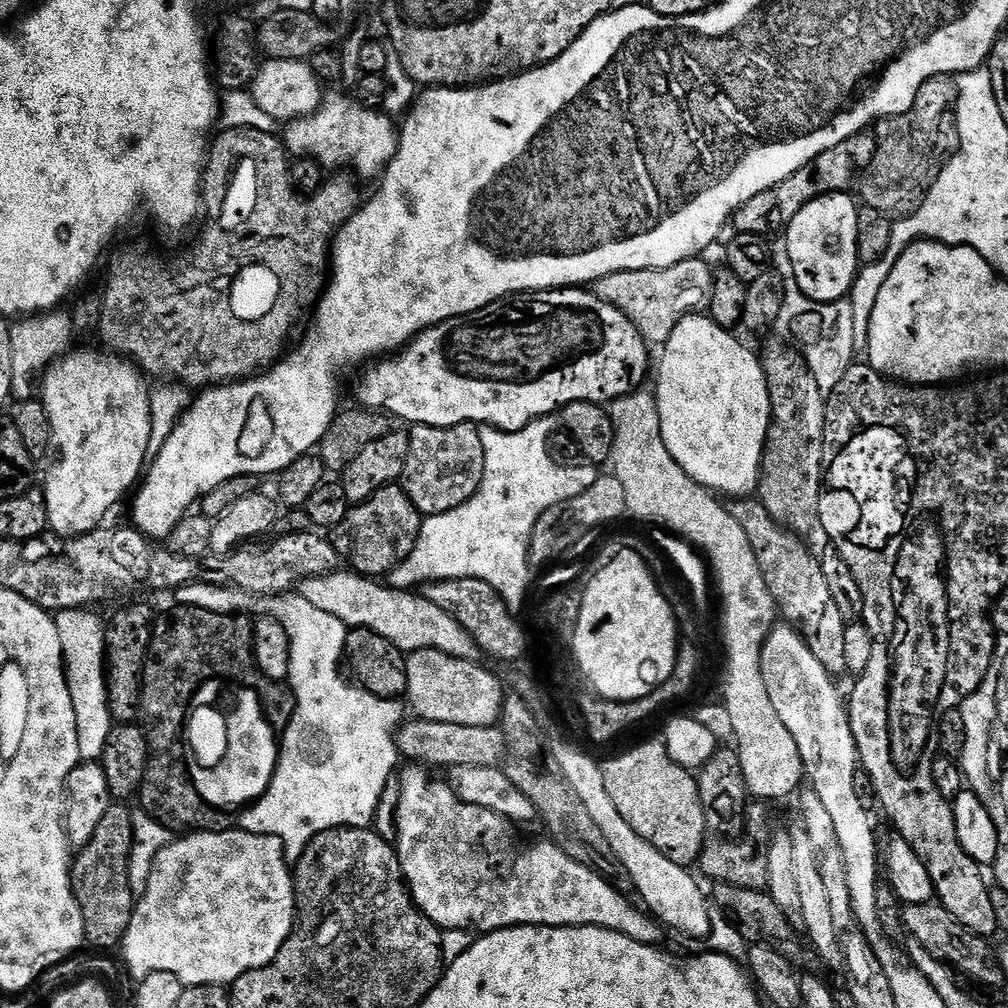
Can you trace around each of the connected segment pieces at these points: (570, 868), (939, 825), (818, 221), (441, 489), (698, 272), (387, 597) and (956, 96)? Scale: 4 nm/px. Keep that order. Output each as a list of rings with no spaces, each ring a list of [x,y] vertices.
[[[410,767],[414,768],[408,768],[404,773],[401,771],[398,776],[398,851],[404,879],[410,885],[416,907],[441,929],[481,928],[479,931],[487,934],[497,932],[499,928],[531,924],[547,928],[609,928],[643,944],[661,943],[665,929],[643,907],[635,908],[608,878],[574,859],[567,848],[559,843],[551,844],[548,840],[523,844],[512,829],[515,828],[513,821],[494,810],[466,803],[447,779],[428,780],[427,767]]]
[[[889,678],[886,682],[881,682],[880,686],[882,686],[882,694],[866,698],[868,704],[866,704],[866,716],[862,716],[862,724],[856,724],[856,716],[849,716],[850,726],[858,746],[859,763],[873,780],[875,797],[880,800],[893,824],[899,829],[901,837],[911,843],[913,850],[927,863],[928,873],[936,883],[936,896],[939,903],[955,920],[965,924],[977,936],[992,938],[992,935],[997,935],[998,932],[992,891],[985,879],[977,879],[975,876],[974,868],[977,863],[966,855],[957,838],[955,807],[949,799],[944,798],[931,769],[919,767],[907,777],[911,778],[902,781],[900,786],[896,786],[894,779],[888,778],[890,760],[885,753],[884,756],[880,753],[880,748],[887,749],[890,744],[889,704],[894,684]]]
[[[832,192],[828,196],[820,196],[816,200],[812,200],[806,206],[802,206],[802,210],[798,210],[798,214],[794,214],[792,221],[788,223],[786,229],[786,237],[788,236],[788,256],[792,259],[792,272],[796,275],[796,284],[802,291],[808,295],[807,299],[819,304],[834,304],[845,299],[844,296],[852,288],[852,283],[856,280],[856,275],[860,272],[860,212],[856,209],[856,204],[851,200],[848,192]]]
[[[455,424],[449,428],[420,426],[411,433],[410,439],[412,449],[406,465],[406,491],[421,513],[454,511],[479,490],[486,472],[486,450],[477,425]]]
[[[693,258],[669,268],[647,268],[603,276],[595,281],[594,291],[631,317],[649,341],[665,342],[684,318],[699,313],[711,301],[715,286],[714,268],[704,258]]]
[[[356,570],[344,571],[329,572],[327,576],[317,576],[299,585],[299,595],[309,602],[314,602],[314,606],[318,606],[319,610],[334,614],[334,617],[341,619],[349,629],[372,629],[405,654],[437,648],[446,654],[467,658],[477,655],[475,652],[478,652],[478,645],[473,633],[465,628],[449,609],[440,608],[415,591],[391,588],[371,575],[361,574]]]
[[[955,75],[932,76],[929,78],[909,112],[897,116],[885,116],[874,128],[876,154],[867,165],[868,177],[864,180],[864,200],[880,212],[889,212],[892,218],[903,218],[922,206],[930,186],[942,174],[944,165],[956,155],[960,148],[960,131],[956,120],[956,104],[960,101],[960,85]]]

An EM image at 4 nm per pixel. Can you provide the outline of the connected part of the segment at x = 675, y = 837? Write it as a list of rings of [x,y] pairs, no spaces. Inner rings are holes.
[[[667,743],[640,744],[603,765],[608,795],[625,820],[641,836],[678,864],[692,866],[702,856],[708,835],[709,809],[701,785],[689,769],[672,759]]]

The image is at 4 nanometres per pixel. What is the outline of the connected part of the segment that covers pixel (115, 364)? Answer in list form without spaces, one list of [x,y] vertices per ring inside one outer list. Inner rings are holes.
[[[73,350],[47,371],[44,380],[43,399],[56,403],[49,403],[47,409],[58,452],[60,448],[56,477],[46,491],[50,528],[69,538],[101,527],[108,511],[137,487],[149,463],[148,447],[154,433],[149,381],[131,359],[103,351]],[[115,400],[124,400],[124,416],[115,412]]]

